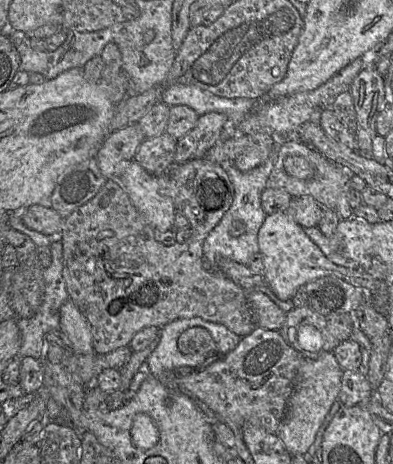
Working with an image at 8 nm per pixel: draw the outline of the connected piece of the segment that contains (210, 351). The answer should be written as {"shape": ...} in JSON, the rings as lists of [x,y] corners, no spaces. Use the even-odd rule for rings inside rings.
{"shape":[[[193,327],[187,329],[178,338],[177,345],[180,352],[185,355],[204,358],[204,367],[219,359],[217,345],[205,328]]]}

